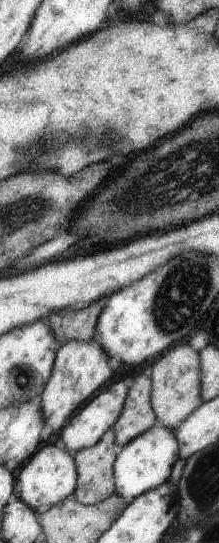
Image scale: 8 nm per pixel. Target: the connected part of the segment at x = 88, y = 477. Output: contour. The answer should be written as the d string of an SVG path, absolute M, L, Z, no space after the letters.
M111 427L95 445L76 453L79 483L73 495L77 501L85 505L99 504L116 493L115 463L121 450Z

